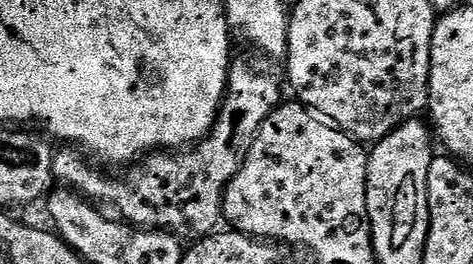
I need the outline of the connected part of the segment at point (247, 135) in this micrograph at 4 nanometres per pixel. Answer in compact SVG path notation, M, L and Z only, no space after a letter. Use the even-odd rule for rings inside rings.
M235 58L230 64L230 75L226 79L226 95L222 99L222 108L214 119L212 129L204 139L189 149L159 150L147 154L133 165L125 168L126 176L117 183L114 179L101 179L94 175L90 179L90 163L81 150L70 145L62 145L54 152L52 169L55 180L61 186L68 187L91 203L97 205L107 216L117 216L135 227L169 231L179 240L197 241L207 238L219 230L218 223L223 222L222 203L226 200L226 186L236 177L242 162L248 157L248 149L252 149L252 141L258 136L260 125L268 121L270 114L283 102L284 95L278 83L266 71L258 71L258 67L250 59Z

